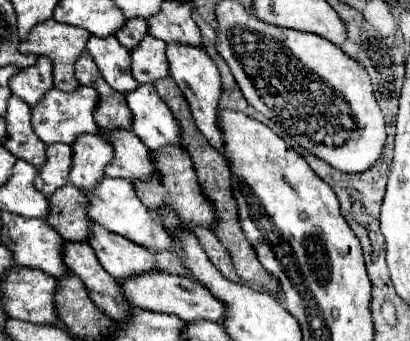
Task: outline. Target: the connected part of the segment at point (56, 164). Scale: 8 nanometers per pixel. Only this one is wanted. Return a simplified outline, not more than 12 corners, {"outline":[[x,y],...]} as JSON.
{"outline":[[47,145],[35,189],[53,195],[69,181],[71,147]]}

